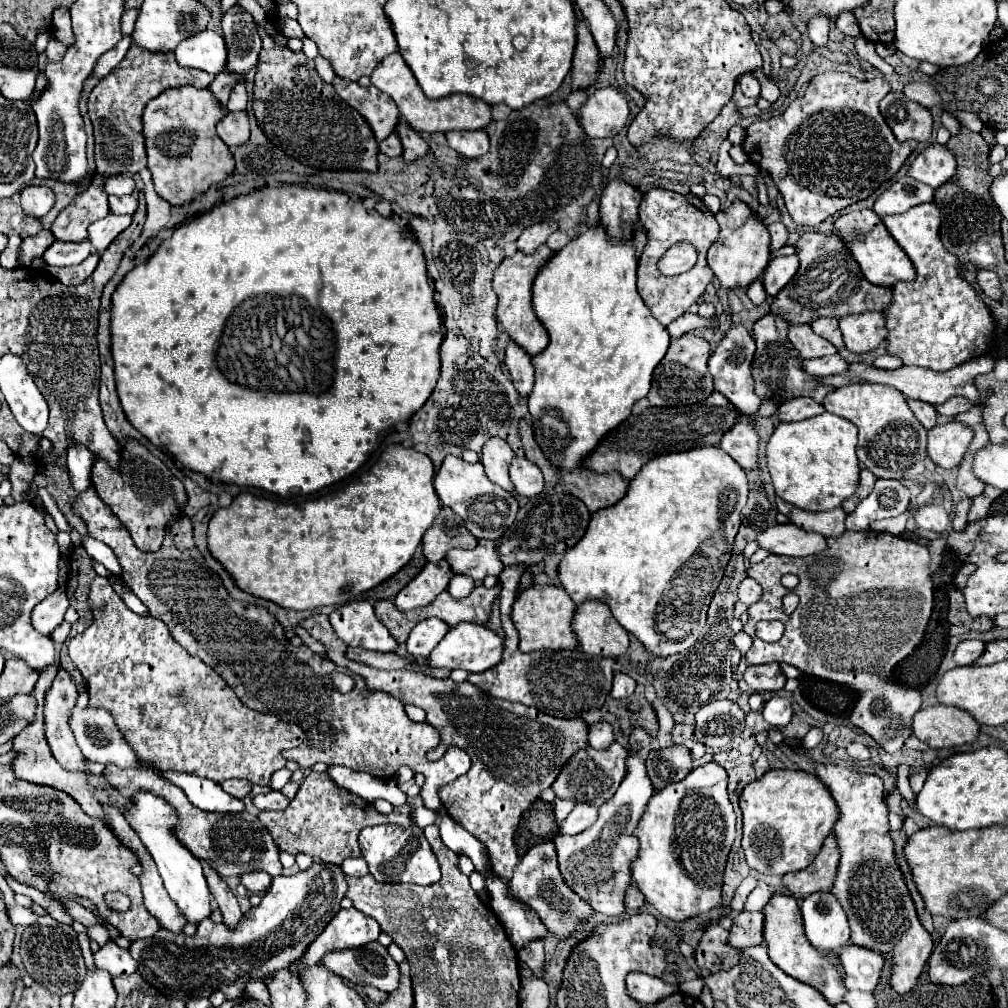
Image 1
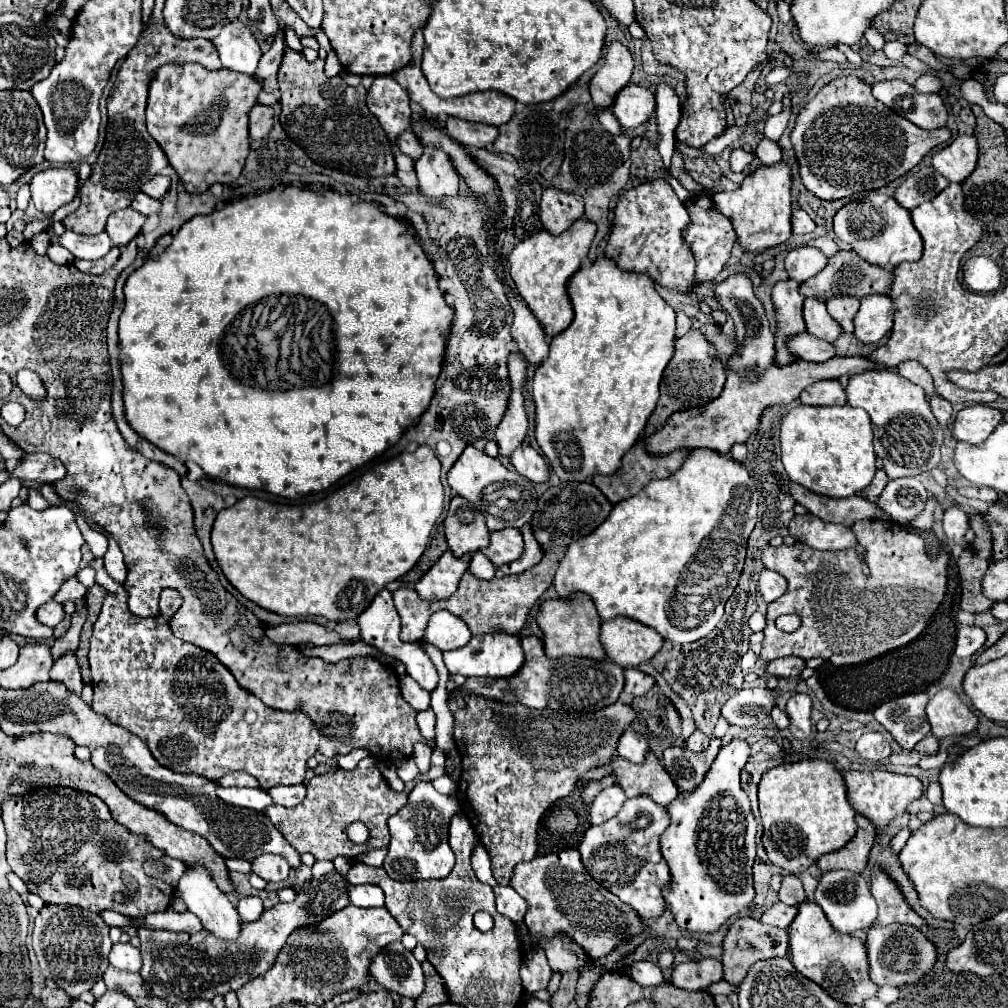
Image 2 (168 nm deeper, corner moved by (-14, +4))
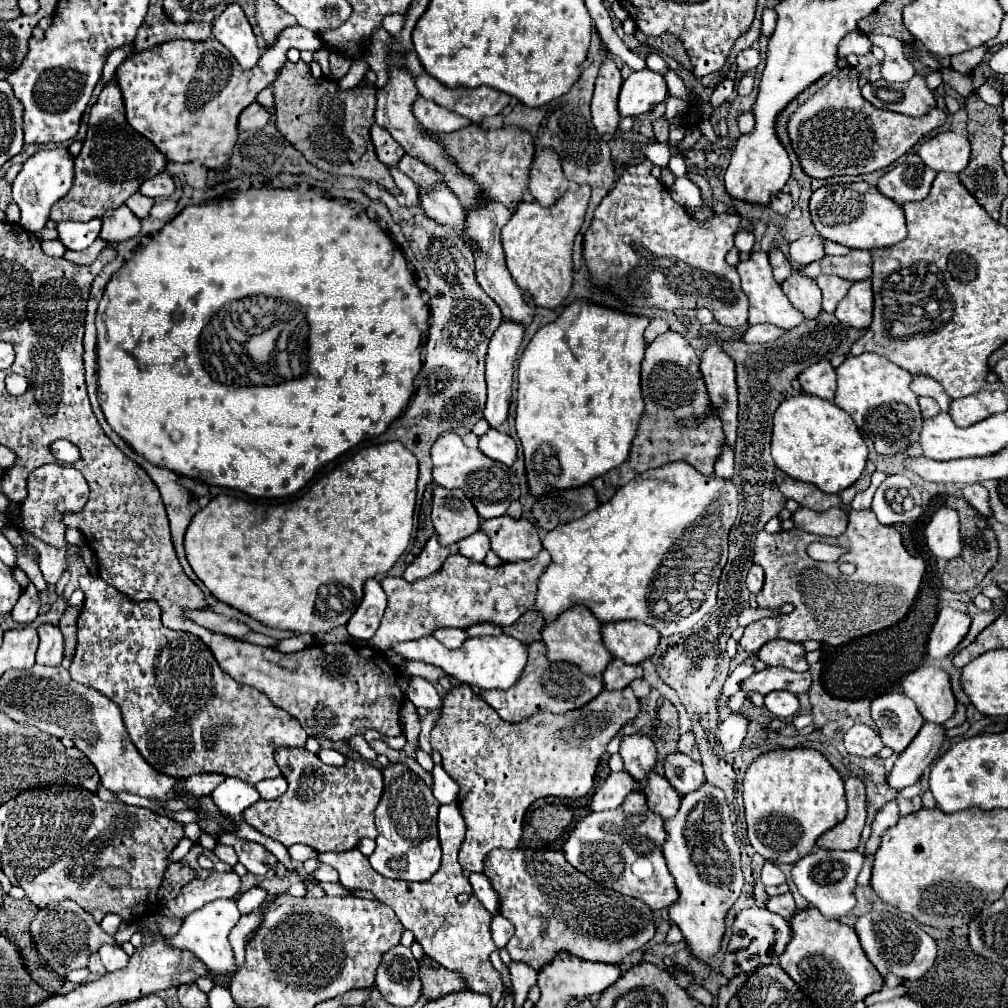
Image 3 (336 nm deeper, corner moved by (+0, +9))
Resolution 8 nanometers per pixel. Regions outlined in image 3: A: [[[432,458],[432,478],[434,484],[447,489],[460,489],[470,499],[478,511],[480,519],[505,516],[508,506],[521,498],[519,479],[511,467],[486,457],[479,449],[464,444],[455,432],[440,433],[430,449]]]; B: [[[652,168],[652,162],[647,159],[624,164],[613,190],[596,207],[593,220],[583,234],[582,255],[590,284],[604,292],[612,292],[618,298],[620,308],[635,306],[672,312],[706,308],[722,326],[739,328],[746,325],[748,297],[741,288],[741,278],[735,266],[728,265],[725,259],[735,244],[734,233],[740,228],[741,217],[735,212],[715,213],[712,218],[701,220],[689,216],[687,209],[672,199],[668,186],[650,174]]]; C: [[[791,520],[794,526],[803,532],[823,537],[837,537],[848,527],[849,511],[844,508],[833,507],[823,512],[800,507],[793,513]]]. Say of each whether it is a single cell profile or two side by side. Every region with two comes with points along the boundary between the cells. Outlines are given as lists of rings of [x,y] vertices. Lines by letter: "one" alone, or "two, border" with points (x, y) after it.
A: one
B: one
C: one

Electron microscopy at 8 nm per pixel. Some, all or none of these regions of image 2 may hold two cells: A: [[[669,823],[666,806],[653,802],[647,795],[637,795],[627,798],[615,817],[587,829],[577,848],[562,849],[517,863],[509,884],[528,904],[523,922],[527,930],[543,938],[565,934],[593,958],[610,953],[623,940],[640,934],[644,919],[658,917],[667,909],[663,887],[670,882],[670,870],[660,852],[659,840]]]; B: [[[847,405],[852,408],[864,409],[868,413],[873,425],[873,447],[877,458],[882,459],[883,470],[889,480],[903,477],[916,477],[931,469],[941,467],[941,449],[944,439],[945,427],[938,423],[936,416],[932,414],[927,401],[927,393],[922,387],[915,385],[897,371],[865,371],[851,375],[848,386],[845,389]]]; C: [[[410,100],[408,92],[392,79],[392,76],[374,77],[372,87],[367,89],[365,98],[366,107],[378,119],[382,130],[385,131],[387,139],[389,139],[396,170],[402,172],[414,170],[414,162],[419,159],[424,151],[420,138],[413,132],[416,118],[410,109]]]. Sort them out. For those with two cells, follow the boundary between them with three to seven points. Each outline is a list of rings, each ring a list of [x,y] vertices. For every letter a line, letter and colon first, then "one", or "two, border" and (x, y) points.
A: two, border (577, 848), (585, 870), (596, 881), (630, 906), (643, 919)
B: one
C: two, border (412, 130), (402, 132), (395, 139), (395, 142), (414, 161)

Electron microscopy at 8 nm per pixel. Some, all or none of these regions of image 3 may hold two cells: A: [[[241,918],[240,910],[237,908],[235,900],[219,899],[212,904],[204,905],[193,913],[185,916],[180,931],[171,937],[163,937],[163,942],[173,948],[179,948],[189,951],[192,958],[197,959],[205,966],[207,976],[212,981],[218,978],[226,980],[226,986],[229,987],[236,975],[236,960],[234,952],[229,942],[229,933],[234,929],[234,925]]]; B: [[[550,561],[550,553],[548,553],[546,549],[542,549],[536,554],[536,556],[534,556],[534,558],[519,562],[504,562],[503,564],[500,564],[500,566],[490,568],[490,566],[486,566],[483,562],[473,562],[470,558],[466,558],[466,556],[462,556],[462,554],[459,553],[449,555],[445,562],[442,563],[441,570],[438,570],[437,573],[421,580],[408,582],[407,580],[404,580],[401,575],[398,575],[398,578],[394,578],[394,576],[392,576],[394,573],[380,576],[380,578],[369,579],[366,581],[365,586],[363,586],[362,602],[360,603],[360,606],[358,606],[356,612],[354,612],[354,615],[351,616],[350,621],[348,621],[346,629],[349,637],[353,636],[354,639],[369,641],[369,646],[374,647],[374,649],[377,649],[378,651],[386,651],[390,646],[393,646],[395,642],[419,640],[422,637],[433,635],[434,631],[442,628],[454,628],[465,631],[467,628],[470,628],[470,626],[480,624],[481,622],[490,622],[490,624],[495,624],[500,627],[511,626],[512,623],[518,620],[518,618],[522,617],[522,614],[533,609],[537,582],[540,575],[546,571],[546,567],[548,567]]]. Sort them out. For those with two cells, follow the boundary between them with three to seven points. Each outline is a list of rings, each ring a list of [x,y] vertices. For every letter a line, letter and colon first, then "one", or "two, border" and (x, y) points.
A: one
B: two, border (378, 578), (377, 580), (386, 597), (386, 607), (378, 627), (373, 636), (368, 640)

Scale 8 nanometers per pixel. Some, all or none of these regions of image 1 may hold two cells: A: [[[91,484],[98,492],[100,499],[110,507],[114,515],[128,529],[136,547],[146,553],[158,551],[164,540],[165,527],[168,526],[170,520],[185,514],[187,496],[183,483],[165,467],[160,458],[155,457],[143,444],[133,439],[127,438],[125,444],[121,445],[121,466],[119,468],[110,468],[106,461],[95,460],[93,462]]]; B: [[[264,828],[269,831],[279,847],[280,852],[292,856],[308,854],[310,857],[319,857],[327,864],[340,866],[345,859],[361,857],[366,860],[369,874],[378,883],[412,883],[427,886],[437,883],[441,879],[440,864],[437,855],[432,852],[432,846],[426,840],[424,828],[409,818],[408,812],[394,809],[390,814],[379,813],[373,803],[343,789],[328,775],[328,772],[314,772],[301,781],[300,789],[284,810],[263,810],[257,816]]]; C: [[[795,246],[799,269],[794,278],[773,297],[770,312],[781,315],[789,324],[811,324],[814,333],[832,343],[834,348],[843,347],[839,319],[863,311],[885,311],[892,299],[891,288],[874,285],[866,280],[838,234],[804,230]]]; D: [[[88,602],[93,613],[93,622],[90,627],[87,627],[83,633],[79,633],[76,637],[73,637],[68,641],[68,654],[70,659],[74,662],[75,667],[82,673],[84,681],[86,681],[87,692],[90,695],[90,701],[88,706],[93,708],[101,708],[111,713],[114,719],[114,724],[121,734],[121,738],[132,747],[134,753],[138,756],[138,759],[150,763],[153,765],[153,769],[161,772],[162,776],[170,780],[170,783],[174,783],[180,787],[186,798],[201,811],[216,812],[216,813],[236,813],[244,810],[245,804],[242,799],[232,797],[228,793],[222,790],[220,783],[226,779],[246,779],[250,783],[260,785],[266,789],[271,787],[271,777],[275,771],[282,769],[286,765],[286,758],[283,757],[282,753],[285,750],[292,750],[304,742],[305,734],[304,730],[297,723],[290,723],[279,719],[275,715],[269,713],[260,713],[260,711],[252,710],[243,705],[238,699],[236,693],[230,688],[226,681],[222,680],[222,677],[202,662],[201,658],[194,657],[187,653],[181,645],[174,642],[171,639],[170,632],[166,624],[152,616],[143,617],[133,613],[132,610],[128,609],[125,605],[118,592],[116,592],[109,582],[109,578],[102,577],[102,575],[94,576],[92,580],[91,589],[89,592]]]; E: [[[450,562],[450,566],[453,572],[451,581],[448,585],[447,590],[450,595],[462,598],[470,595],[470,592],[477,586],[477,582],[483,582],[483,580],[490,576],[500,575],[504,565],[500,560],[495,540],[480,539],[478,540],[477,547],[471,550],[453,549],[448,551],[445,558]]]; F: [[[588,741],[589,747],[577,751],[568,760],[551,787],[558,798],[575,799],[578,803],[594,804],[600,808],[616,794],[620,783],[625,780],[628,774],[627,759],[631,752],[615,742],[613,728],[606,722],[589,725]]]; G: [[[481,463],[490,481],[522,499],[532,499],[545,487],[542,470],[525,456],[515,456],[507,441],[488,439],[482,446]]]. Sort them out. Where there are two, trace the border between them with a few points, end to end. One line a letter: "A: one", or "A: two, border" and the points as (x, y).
A: one
B: two, border (411, 820), (406, 827), (396, 823), (366, 826), (358, 834), (358, 845), (361, 855)
C: two, border (838, 320), (835, 316), (821, 316), (815, 318), (810, 323)
D: two, border (161, 772), (176, 770), (209, 778), (219, 783)
E: two, border (453, 574), (467, 574), (476, 582)
F: two, border (614, 741), (604, 750), (589, 747)
G: two, border (515, 456), (509, 462), (508, 476), (516, 494)

